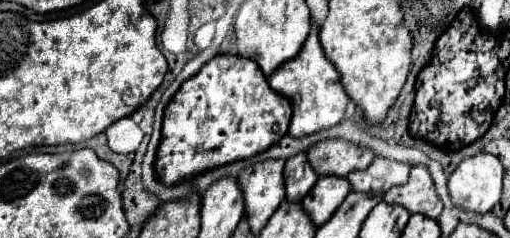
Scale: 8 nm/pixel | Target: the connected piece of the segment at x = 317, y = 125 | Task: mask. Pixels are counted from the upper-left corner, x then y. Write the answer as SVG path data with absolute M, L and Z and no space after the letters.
M317 26L311 28L301 54L297 54L291 62L285 62L269 80L271 90L287 96L293 104L293 118L289 124L289 136L303 138L315 132L321 132L325 128L335 126L345 116L345 106L349 104L349 98L339 84L339 72L335 66L325 58L323 48L317 38Z

